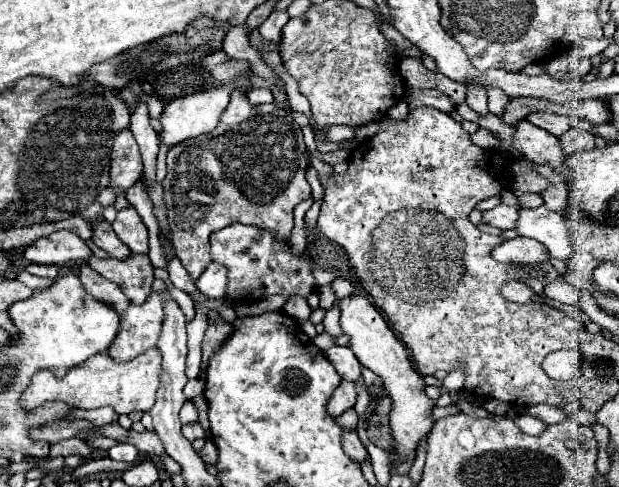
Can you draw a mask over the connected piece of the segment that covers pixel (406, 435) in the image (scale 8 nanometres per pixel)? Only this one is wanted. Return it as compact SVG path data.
M354 293L350 297L338 299L340 307L340 329L344 335L350 337L348 347L354 351L356 359L362 367L372 369L384 383L388 395L392 397L392 411L390 411L390 429L394 431L394 455L412 455L416 453L418 441L432 429L434 419L430 417L434 403L424 393L424 381L414 371L406 347L396 339L380 311L366 299L362 293Z

